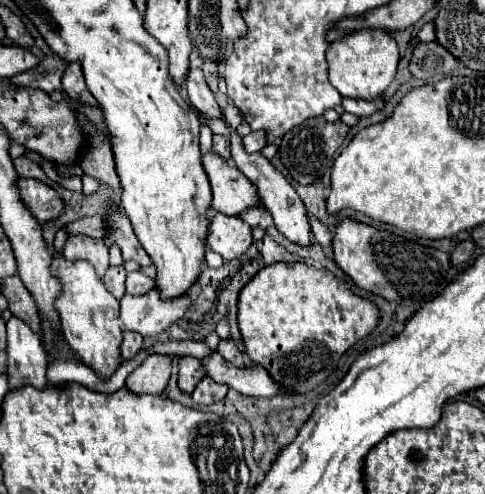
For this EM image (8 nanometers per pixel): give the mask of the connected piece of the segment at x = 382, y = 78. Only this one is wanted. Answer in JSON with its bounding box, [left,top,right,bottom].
[326,31,400,99]

